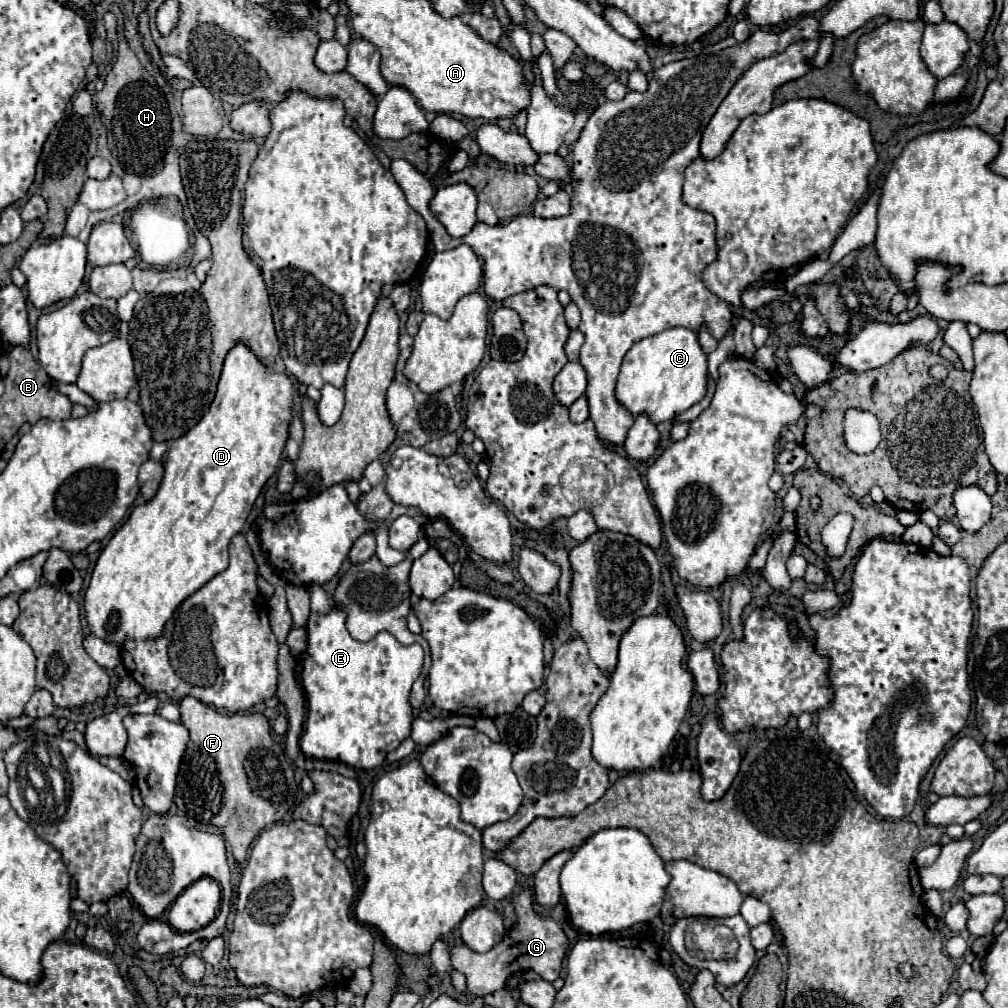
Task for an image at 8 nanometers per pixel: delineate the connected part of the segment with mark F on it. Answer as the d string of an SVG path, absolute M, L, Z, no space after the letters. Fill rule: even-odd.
M186 696L179 702L179 711L182 724L190 732L190 742L188 742L186 754L182 758L174 804L186 818L190 818L198 824L212 824L212 826L220 828L224 838L228 838L228 844L232 848L236 862L242 864L246 860L248 848L250 848L252 840L258 836L258 832L262 828L266 828L268 824L282 820L282 816L292 806L296 806L298 784L294 780L294 770L288 764L286 756L284 756L284 766L282 766L284 750L272 738L270 724L262 714L222 716L192 696Z

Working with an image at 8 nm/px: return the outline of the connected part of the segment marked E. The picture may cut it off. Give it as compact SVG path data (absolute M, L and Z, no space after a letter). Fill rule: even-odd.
M332 608L328 614L320 616L320 614L310 614L308 618L308 624L306 624L306 630L308 630L308 646L302 654L302 686L304 686L304 692L306 692L306 698L308 698L308 718L306 718L306 728L304 728L304 734L300 738L300 750L304 756L310 756L310 758L318 758L318 760L336 760L336 762L342 762L342 764L348 764L356 770L370 770L370 768L376 768L384 762L388 750L392 750L396 744L400 744L404 738L410 736L410 726L412 726L412 706L408 702L408 694L410 694L410 688L412 688L412 682L418 678L418 674L422 672L422 664L424 664L424 650L420 644L412 644L412 646L402 646L392 634L388 632L380 632L376 638L372 638L370 642L358 642L350 636L350 632L346 630L346 614L342 614L340 610ZM386 734L394 734L396 736L396 744L388 744L386 742Z

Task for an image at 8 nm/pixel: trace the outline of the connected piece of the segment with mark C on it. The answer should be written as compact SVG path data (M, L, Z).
M668 328L636 342L626 352L616 380L616 400L620 400L632 416L640 416L640 412L644 412L654 424L674 420L676 414L688 410L706 396L706 370L708 360L694 330Z

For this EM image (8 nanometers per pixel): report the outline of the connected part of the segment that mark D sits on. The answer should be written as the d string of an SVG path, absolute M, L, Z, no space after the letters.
M236 344L228 352L210 410L188 434L178 438L168 452L160 490L152 500L132 510L94 566L90 586L84 594L84 610L88 628L96 638L122 646L126 638L150 640L160 636L172 612L192 596L196 588L202 588L212 576L228 568L230 540L242 530L262 486L280 466L288 426L292 422L292 400L294 390L286 374L262 366L256 354L244 344Z

